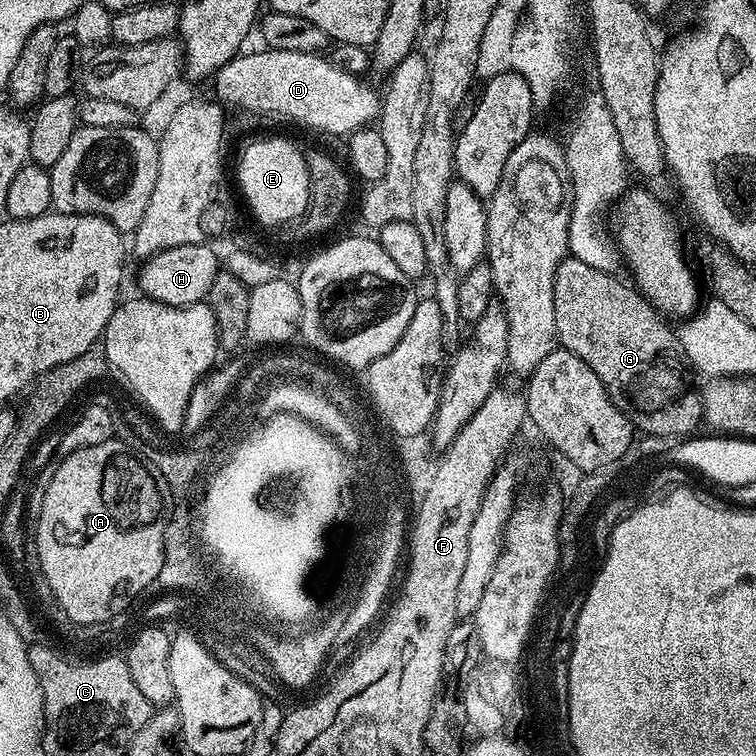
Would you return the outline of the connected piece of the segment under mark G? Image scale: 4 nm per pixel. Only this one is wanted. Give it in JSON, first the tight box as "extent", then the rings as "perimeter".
{"extent":[554,254,702,437],"perimeter":[[[571,254],[565,256],[554,274],[554,326],[559,347],[582,358],[582,362],[586,362],[586,366],[598,374],[614,406],[627,414],[633,429],[640,431],[641,428],[640,432],[645,437],[687,437],[702,424],[702,396],[699,391],[688,388],[683,374],[668,361],[678,356],[677,333],[668,325],[671,323],[631,283],[623,284],[618,277],[594,266],[586,266],[586,262]]]}

